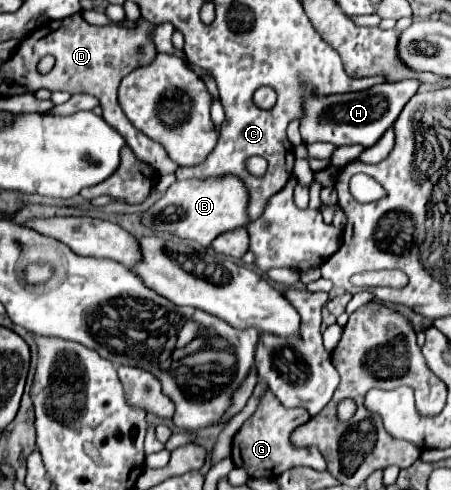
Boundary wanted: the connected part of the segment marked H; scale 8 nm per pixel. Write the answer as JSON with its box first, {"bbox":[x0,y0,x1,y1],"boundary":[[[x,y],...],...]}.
{"bbox":[301,79,421,147],"boundary":[[[405,79],[405,81],[373,85],[371,89],[359,93],[305,99],[305,117],[301,119],[301,139],[305,145],[315,141],[327,141],[337,147],[355,145],[355,143],[363,147],[371,147],[395,123],[403,105],[417,93],[419,85],[421,85],[419,79]]]}

